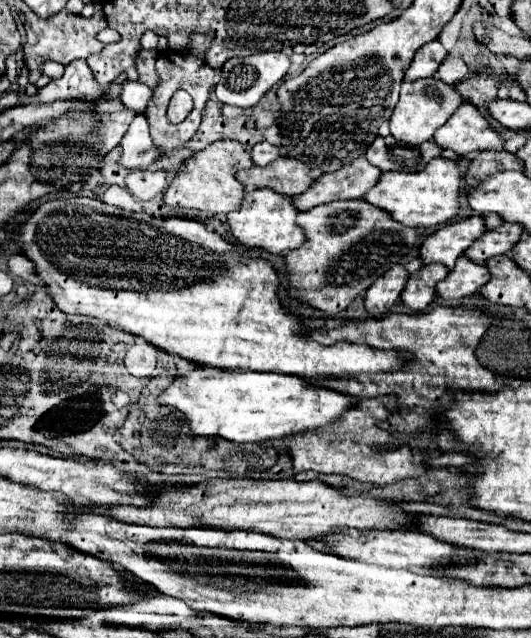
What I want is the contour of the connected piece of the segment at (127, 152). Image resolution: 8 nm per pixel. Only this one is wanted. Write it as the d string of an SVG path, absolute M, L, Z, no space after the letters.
M142 115L132 121L120 147L120 165L126 169L146 169L154 159L158 159L158 149L150 139L148 123L142 119Z

